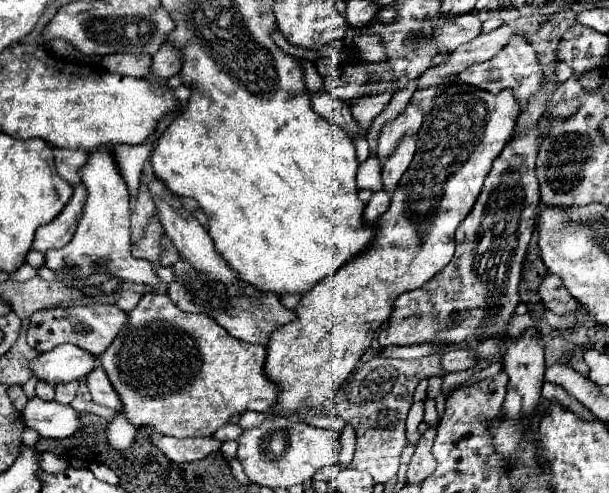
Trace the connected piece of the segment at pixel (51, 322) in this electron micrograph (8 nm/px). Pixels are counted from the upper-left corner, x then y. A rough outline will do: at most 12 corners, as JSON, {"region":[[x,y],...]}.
{"region":[[115,304],[35,312],[39,354],[75,344],[103,354],[127,322]]}

